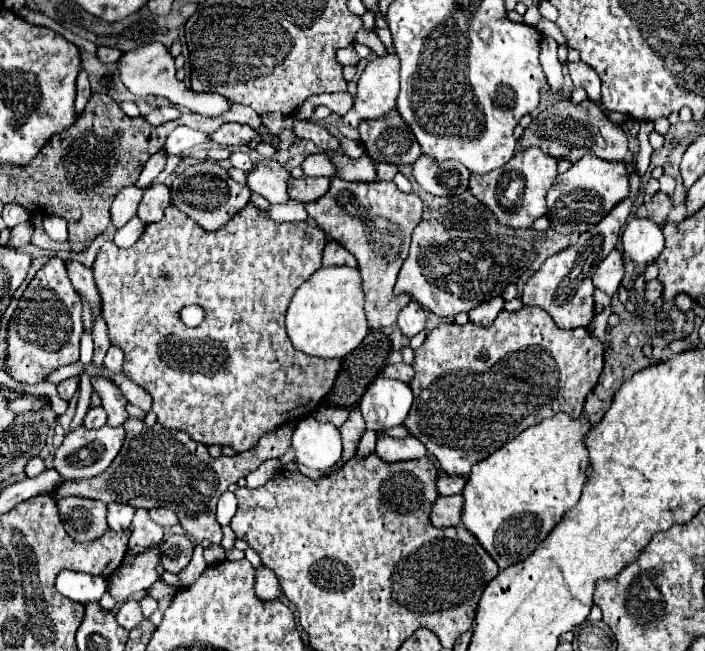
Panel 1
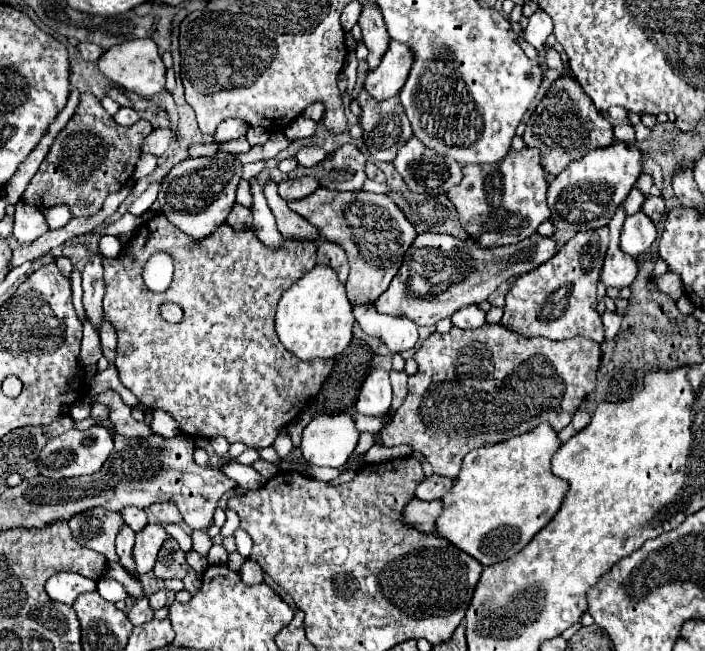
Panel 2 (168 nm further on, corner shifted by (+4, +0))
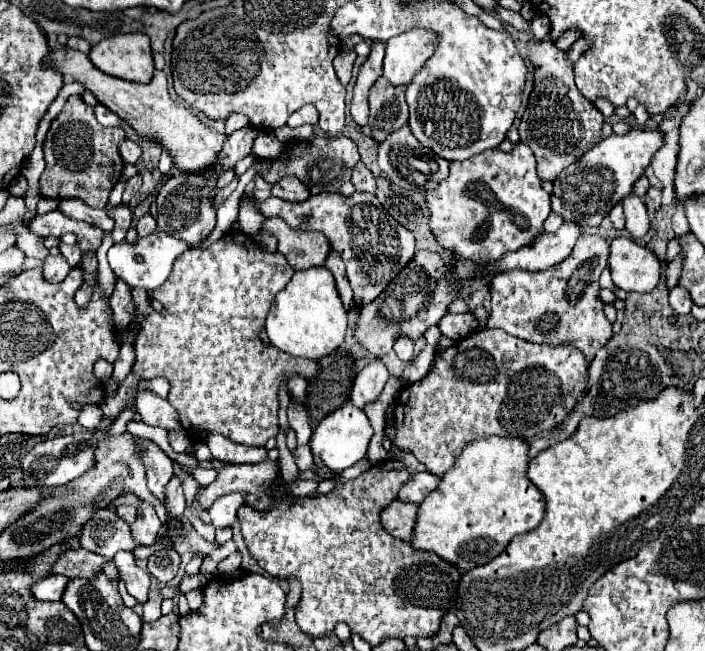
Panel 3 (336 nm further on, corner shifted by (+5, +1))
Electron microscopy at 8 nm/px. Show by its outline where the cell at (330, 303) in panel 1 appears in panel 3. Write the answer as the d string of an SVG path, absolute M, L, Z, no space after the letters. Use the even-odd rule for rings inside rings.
M326 267L296 271L290 283L276 295L276 301L266 317L270 343L292 357L304 359L320 359L336 351L344 341L346 327L348 313L338 297L334 277Z

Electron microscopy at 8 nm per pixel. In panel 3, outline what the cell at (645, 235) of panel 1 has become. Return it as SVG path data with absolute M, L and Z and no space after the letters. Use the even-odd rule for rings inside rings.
M630 193L628 197L622 199L622 207L624 207L624 217L626 217L626 231L634 239L644 237L650 229L650 221L648 221L648 215L646 215L644 201L638 195Z

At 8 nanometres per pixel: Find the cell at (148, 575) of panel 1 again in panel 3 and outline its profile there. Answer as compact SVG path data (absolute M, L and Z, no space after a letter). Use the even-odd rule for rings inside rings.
M138 501L136 521L130 525L132 537L138 545L154 545L158 541L158 529L162 527L160 517L156 515L154 505L148 501Z

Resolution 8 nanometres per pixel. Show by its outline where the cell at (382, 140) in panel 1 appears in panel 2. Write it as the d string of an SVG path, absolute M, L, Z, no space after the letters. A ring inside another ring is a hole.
M361 90L357 96L357 102L361 106L361 116L359 116L357 124L363 128L363 140L365 140L365 146L371 154L371 158L379 160L379 162L393 162L397 152L401 150L401 146L413 136L409 120L405 116L405 110L403 110L399 98L395 96L387 102L375 102L365 90Z

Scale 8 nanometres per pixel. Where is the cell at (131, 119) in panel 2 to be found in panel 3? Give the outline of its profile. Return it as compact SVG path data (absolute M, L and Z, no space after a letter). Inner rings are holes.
M96 105L94 115L102 127L120 127L122 125L122 121L114 113L110 113L104 105Z

